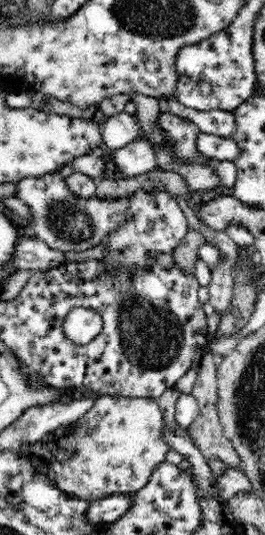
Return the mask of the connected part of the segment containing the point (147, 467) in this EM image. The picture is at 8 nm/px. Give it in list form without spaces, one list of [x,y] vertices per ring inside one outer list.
[[[99,395],[95,399],[93,409],[83,417],[79,417],[73,425],[59,427],[53,433],[47,433],[41,441],[33,441],[29,449],[19,451],[19,455],[29,461],[33,459],[31,463],[41,475],[47,475],[63,493],[75,495],[77,499],[99,501],[111,495],[133,495],[149,483],[153,471],[161,463],[165,463],[165,457],[171,451],[171,447],[163,439],[163,429],[165,429],[165,415],[155,399]]]

